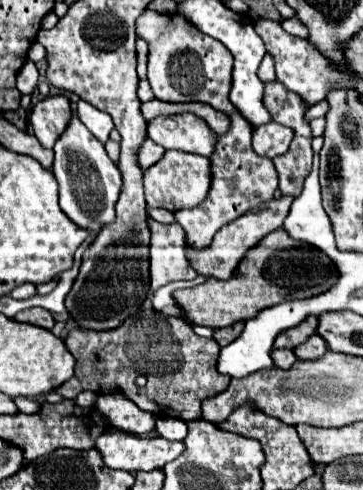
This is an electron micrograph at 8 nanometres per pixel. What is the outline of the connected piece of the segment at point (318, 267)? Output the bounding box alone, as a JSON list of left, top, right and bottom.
[173,229,337,329]

